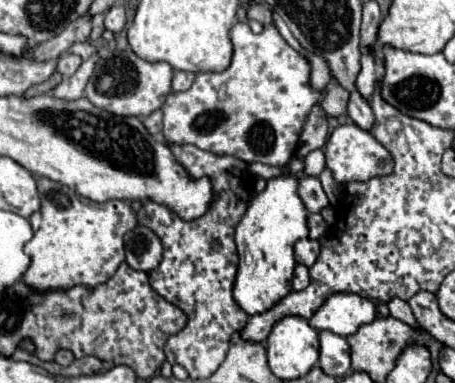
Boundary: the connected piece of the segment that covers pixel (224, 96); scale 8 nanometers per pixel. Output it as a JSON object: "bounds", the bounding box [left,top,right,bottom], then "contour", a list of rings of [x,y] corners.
{"bounds":[162,22,324,166],"contour":[[[236,22],[230,30],[230,40],[234,44],[234,58],[224,72],[200,72],[190,90],[168,94],[162,106],[164,138],[172,144],[194,144],[200,150],[236,156],[246,162],[284,166],[298,150],[304,122],[314,104],[320,104],[324,92],[310,86],[308,60],[280,36],[276,24],[268,24],[260,34],[254,34],[246,22]]]}

